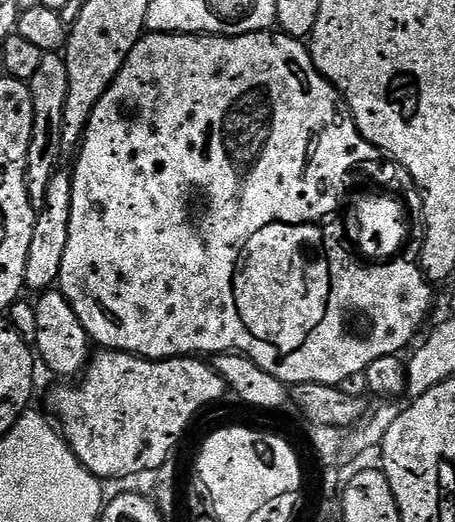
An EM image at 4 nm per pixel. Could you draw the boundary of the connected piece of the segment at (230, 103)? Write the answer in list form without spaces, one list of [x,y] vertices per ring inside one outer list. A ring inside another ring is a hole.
[[[148,32],[143,35],[137,45],[129,53],[124,66],[117,73],[112,86],[98,100],[89,118],[88,126],[84,130],[83,141],[78,146],[78,157],[76,170],[72,175],[72,211],[70,212],[70,241],[66,243],[66,256],[62,256],[62,272],[58,289],[66,296],[70,308],[74,308],[74,316],[82,324],[89,339],[96,342],[108,352],[119,352],[121,354],[134,354],[138,358],[149,360],[167,360],[170,358],[182,358],[185,356],[215,356],[218,354],[244,354],[258,368],[270,372],[278,381],[301,386],[302,384],[326,384],[327,386],[340,386],[350,376],[364,374],[374,360],[391,354],[399,355],[412,342],[412,337],[420,330],[428,309],[432,306],[433,283],[424,277],[423,270],[412,270],[412,262],[409,266],[384,266],[384,270],[364,270],[364,266],[356,266],[352,258],[348,258],[348,250],[342,250],[338,246],[330,246],[330,222],[340,222],[336,218],[336,174],[344,174],[348,166],[356,166],[355,161],[368,162],[368,158],[377,158],[382,151],[377,146],[371,146],[356,127],[356,121],[335,86],[328,79],[323,78],[312,63],[312,55],[309,47],[299,38],[291,38],[289,34],[279,32],[265,32],[262,34],[239,34],[236,38],[227,36],[201,36],[198,34],[157,34]]]

